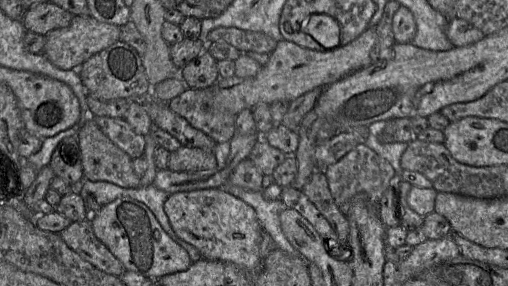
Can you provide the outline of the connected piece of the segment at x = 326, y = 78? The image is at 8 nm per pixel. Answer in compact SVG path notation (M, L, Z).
M376 26L368 27L356 39L332 50L315 51L293 42L281 40L270 54L267 64L250 78L233 76L219 79L213 85L213 98L216 107L238 115L244 109L253 109L260 103L272 104L275 101L291 102L315 88L325 88L346 75L366 67L374 61L373 48L377 40Z

